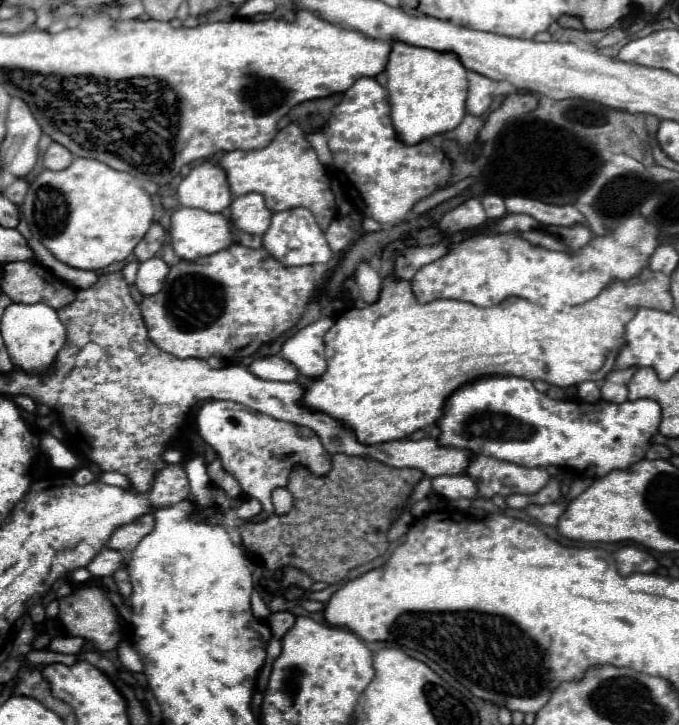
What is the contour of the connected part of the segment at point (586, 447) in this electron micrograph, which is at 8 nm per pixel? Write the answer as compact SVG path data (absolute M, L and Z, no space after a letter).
M484 376L472 384L458 388L446 402L444 416L436 422L442 430L438 444L466 448L478 454L486 454L498 460L516 462L520 466L560 466L576 472L584 472L588 478L602 478L612 470L626 470L632 462L644 456L652 436L658 434L660 426L660 404L656 400L640 398L626 400L622 404L614 402L570 402L570 400L552 400L546 394L538 392L526 378L500 378Z

